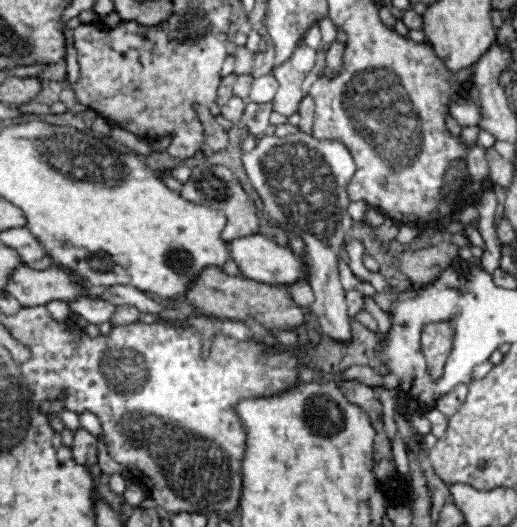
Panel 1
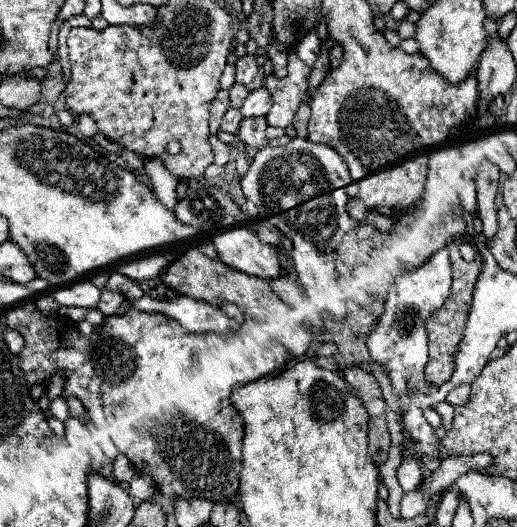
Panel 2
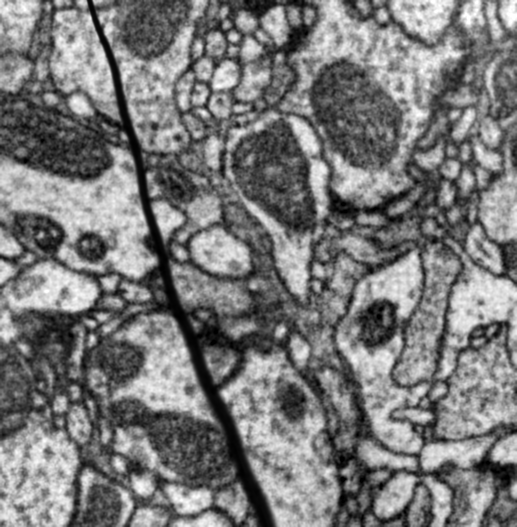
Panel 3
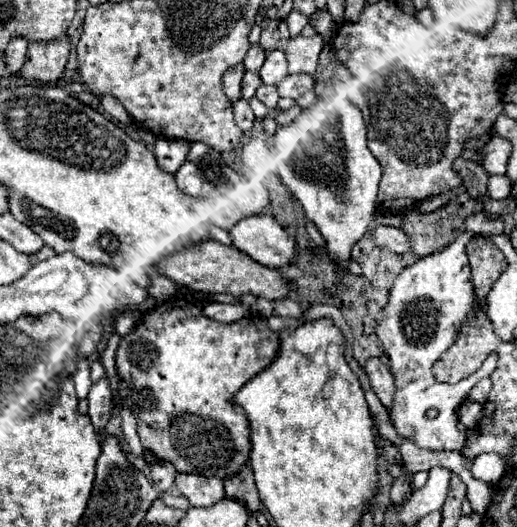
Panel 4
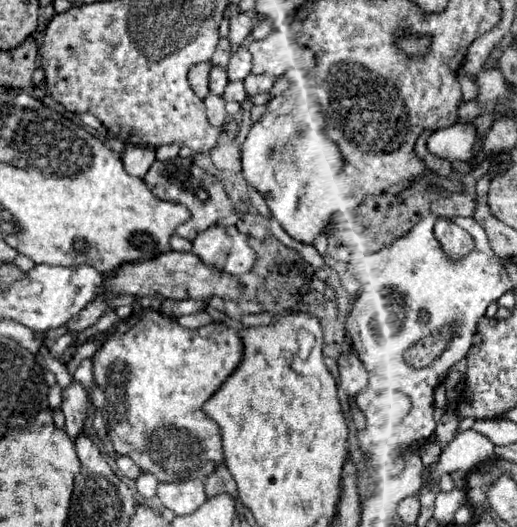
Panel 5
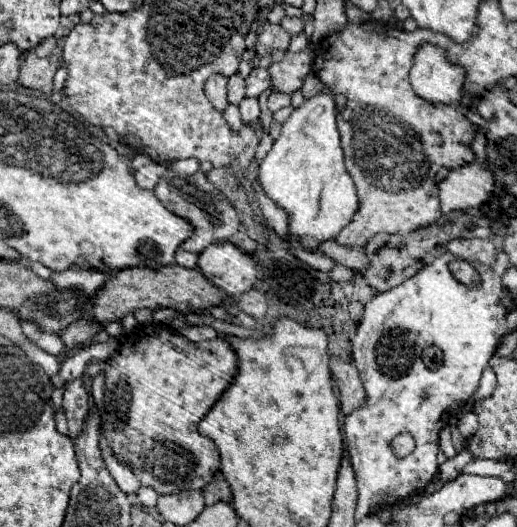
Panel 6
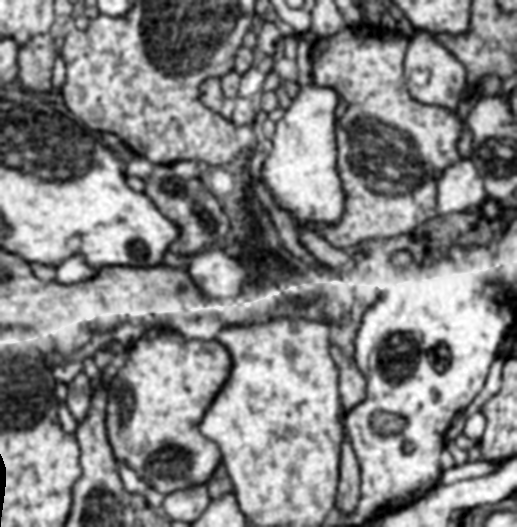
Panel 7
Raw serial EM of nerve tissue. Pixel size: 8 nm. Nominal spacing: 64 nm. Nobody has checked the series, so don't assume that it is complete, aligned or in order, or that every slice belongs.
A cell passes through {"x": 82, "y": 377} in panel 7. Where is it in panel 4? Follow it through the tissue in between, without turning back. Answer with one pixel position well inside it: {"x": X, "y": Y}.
{"x": 100, "y": 401}

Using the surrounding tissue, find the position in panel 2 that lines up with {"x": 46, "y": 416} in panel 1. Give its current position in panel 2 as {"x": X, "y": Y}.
{"x": 37, "y": 409}

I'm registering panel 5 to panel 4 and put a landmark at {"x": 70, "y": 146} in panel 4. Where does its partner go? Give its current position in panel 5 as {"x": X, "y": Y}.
{"x": 40, "y": 154}

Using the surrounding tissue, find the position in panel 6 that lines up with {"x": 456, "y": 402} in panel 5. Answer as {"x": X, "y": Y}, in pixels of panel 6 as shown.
{"x": 461, "y": 441}

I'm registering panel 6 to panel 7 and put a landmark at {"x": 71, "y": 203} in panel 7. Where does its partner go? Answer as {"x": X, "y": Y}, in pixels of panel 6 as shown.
{"x": 76, "y": 202}

